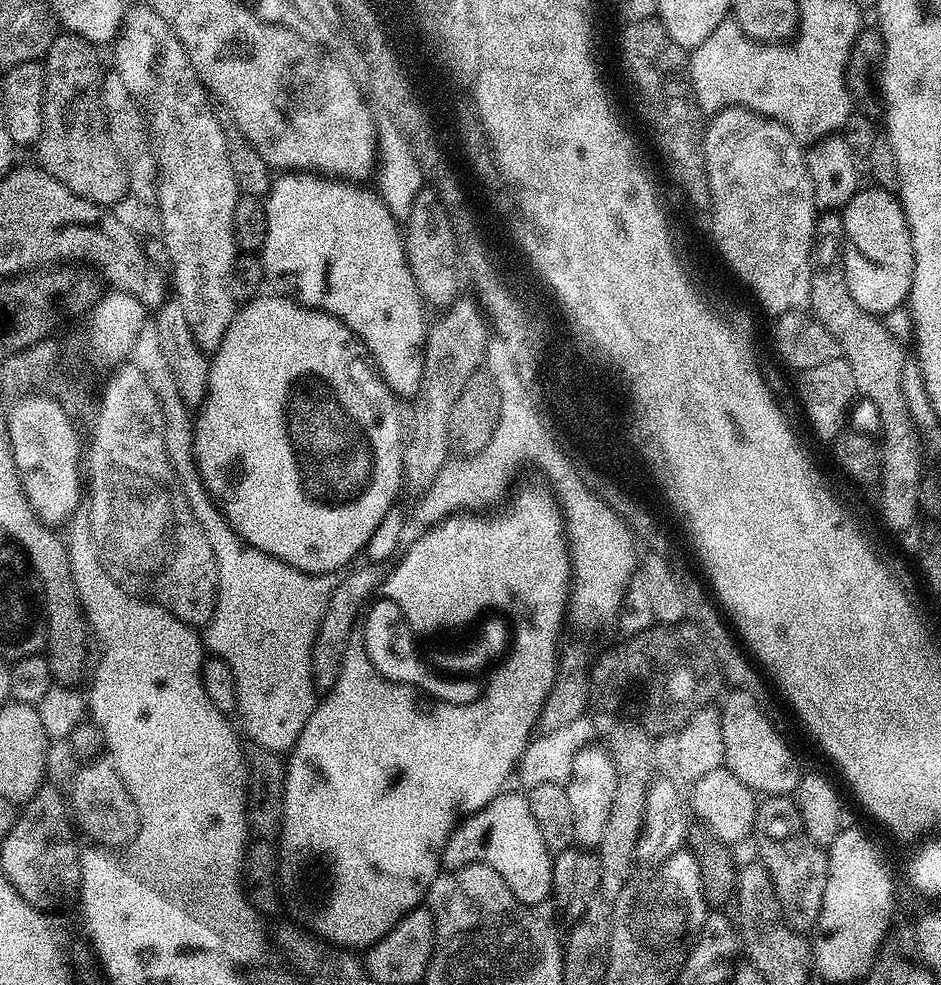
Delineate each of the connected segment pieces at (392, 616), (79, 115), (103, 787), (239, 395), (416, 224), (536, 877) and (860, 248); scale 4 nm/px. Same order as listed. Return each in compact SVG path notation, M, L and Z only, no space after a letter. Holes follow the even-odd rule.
M378 602L378 606L374 606L374 610L366 610L370 614L368 620L368 628L366 628L366 642L368 642L368 650L370 656L374 660L374 664L382 670L382 674L388 674L390 682L406 682L408 686L422 686L442 698L446 698L449 702L454 702L458 698L458 693L468 694L475 690L476 686L463 676L463 674L450 674L451 679L455 683L440 680L440 675L446 672L445 666L438 666L434 660L429 660L426 651L421 647L414 652L414 646L410 646L410 632L406 628L406 622L402 620L400 610L390 604L390 602ZM388 636L392 636L393 644L388 648ZM456 688L460 692L456 692Z
M61 31L50 42L48 53L42 58L44 65L44 121L42 134L36 139L34 151L39 167L50 173L62 186L69 188L74 194L86 198L95 204L116 206L123 196L129 195L128 179L122 158L118 150L114 150L114 142L110 142L107 127L99 111L95 112L84 101L84 96L92 96L101 91L102 67L97 45L86 38L75 36L72 32Z
M101 758L80 766L72 780L68 800L75 825L90 838L93 843L110 850L119 850L128 845L137 836L140 829L141 814L137 804L130 798L127 785L121 782L111 761Z
M261 294L257 296L256 299L250 300L247 304L243 305L243 307L237 311L236 317L230 322L230 330L226 330L226 338L222 338L218 350L211 353L208 366L208 389L204 395L203 402L200 403L200 407L195 413L194 423L192 425L192 446L194 458L196 459L196 469L202 478L202 482L206 486L206 490L212 495L213 500L220 505L220 510L228 520L228 525L232 527L246 543L303 572L309 572L310 574L336 574L341 570L347 569L349 565L353 563L351 560L354 559L356 555L359 557L361 553L363 553L366 542L370 542L370 534L374 534L374 530L378 526L378 522L382 522L382 517L386 514L386 510L390 510L397 503L396 495L399 494L400 488L402 489L406 432L405 429L404 432L400 429L400 408L396 405L399 404L398 397L388 389L388 383L385 382L380 376L380 373L376 371L376 365L372 363L360 339L358 339L339 318L331 316L328 312L320 312L317 308L305 308L304 305L297 304L295 300L289 300L287 296L279 294L271 295L272 296Z
M420 191L410 210L410 218L406 222L403 237L404 251L408 254L408 265L414 274L414 282L418 286L420 297L429 309L447 308L458 296L458 292L456 292L458 249L452 222L448 219L448 210L435 191Z
M505 791L487 804L482 810L473 812L471 816L465 816L452 833L448 835L448 841L444 847L443 863L449 869L464 868L468 864L489 864L494 870L498 870L500 877L510 886L514 898L529 906L540 906L552 894L552 858L554 853L546 846L542 833L538 831L538 821L530 810L530 802L523 791Z
M867 187L856 191L842 212L847 244L844 250L846 286L850 286L850 295L862 310L884 318L895 308L904 308L912 292L914 250L899 195L886 188Z

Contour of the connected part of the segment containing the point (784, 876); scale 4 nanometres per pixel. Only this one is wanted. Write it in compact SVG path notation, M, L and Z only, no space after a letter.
M791 795L764 796L756 806L756 821L752 827L756 836L756 848L760 851L759 863L770 874L770 882L774 882L774 894L778 894L778 902L782 906L784 921L796 932L808 934L815 929L818 914L822 910L822 894L826 894L826 878L828 877L828 854L821 845L812 841L806 834L806 826L802 826L802 814L798 814L798 806Z

